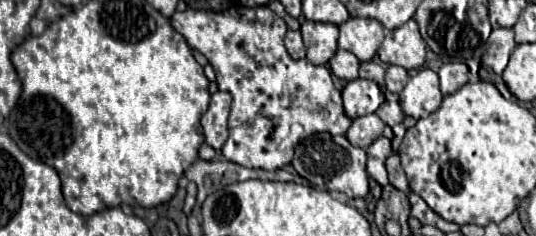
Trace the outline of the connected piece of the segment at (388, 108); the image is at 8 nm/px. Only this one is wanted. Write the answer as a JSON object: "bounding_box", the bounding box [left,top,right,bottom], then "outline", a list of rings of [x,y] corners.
{"bounding_box":[377,87,405,127],"outline":[[[382,87],[381,90],[385,96],[385,101],[378,108],[377,115],[379,115],[387,125],[391,125],[391,127],[402,123],[405,115],[399,103],[399,96],[387,91],[385,87]]]}

